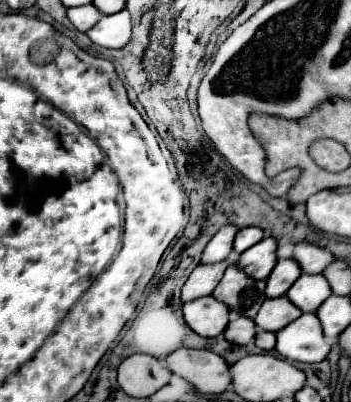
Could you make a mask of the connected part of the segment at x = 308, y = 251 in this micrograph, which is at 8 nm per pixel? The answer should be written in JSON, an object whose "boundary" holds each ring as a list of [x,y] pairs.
{"boundary":[[[298,243],[294,247],[294,259],[300,263],[302,271],[304,273],[310,273],[310,275],[322,275],[322,271],[334,263],[334,255],[318,245],[312,245],[312,243]]]}

